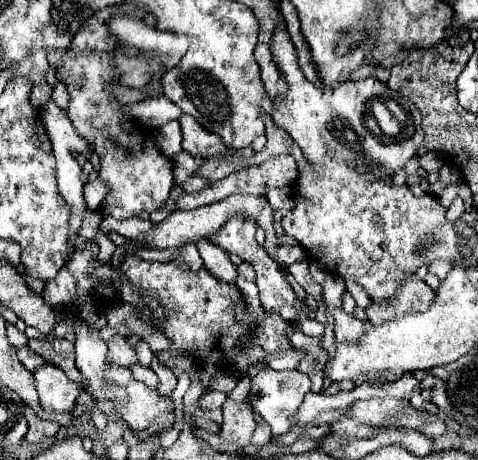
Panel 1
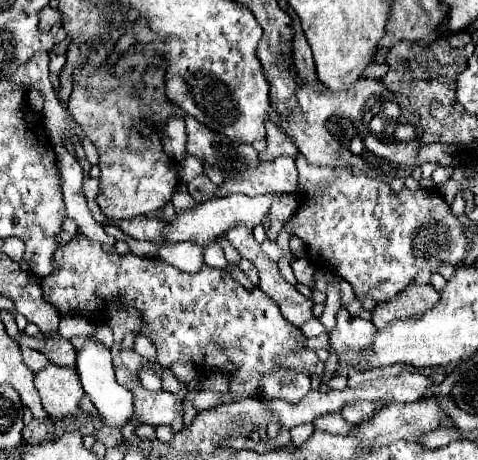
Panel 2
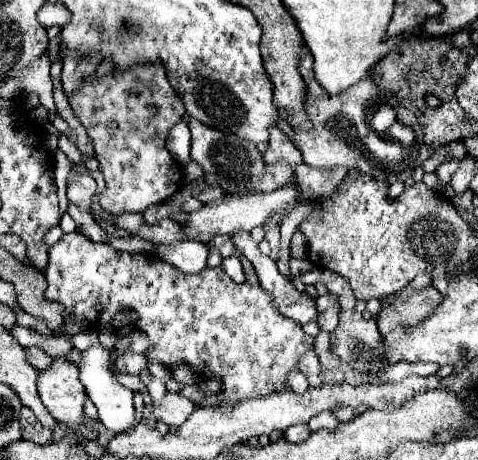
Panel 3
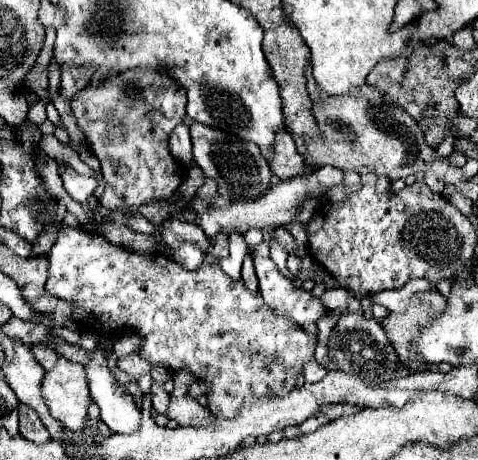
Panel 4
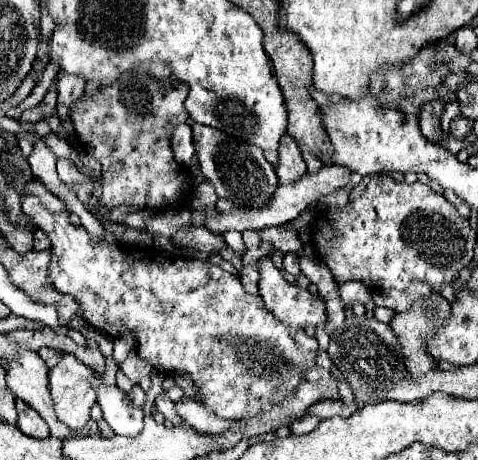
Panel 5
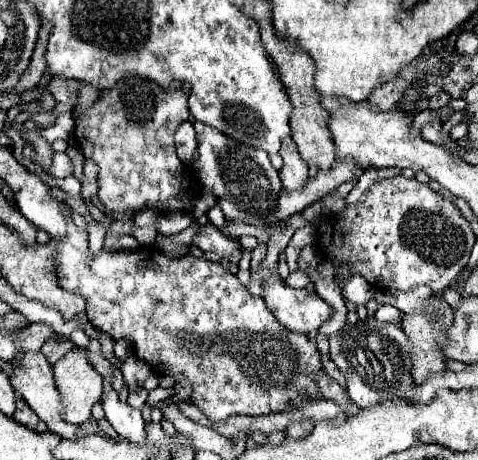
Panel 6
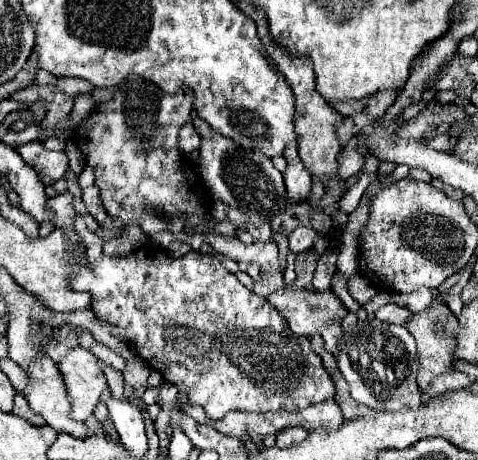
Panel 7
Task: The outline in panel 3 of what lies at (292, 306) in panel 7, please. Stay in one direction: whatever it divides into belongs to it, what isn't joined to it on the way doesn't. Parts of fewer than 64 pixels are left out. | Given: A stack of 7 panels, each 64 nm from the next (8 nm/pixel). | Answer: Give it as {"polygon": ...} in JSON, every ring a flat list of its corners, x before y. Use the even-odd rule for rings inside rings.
{"polygon":[[248,232,232,234,232,242,240,250,240,254,252,262,252,266,258,274,260,286,272,296,272,302,276,304,276,308,282,316,286,316,298,324,306,324,306,322,318,318,316,302,308,294,298,292,294,288,294,284,278,272,276,262,272,258,266,258,258,250,258,244,250,238]]}

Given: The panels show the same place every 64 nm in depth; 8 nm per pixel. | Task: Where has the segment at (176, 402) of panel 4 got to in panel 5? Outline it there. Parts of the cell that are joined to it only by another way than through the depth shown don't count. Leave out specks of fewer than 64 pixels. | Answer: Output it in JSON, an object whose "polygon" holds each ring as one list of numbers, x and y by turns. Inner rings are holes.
{"polygon":[[192,398,180,400,176,404,176,412,188,426,192,426,200,432,208,432,208,434,220,434,226,428,230,428,230,424,234,424,232,420,222,420,216,414,208,412,202,402,196,402]]}

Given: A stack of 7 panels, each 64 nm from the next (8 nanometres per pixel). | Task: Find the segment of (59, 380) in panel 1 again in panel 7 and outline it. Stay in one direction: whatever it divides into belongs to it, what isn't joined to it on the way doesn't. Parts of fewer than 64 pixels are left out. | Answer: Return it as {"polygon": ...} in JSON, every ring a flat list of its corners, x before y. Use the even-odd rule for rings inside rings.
{"polygon":[[76,346,58,364,70,398,70,418,86,422,106,386,100,360,86,348]]}

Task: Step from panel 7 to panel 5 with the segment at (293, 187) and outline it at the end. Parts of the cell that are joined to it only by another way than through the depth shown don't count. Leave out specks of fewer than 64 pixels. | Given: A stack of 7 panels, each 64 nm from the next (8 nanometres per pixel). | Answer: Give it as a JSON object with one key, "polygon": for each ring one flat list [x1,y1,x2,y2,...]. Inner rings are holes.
{"polygon":[[288,134,280,138,278,146,278,164,274,166,274,172,282,184,290,184,292,180,298,180,298,176,306,174,306,162,302,160,300,148,296,140]]}

